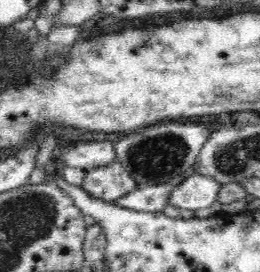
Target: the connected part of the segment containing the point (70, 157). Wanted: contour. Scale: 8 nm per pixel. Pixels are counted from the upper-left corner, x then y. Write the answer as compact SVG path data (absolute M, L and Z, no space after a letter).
M109 140L81 141L65 148L58 147L55 157L64 160L66 166L88 171L115 162L117 153L115 143Z

